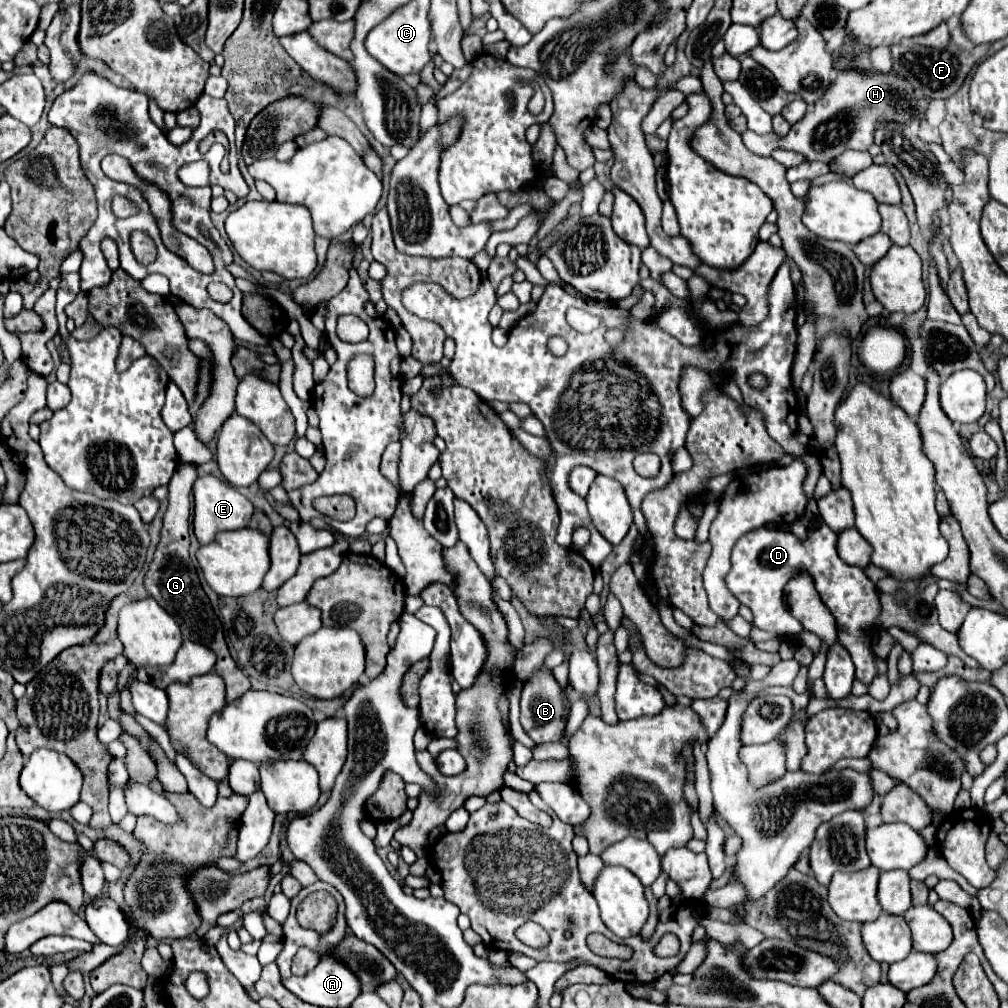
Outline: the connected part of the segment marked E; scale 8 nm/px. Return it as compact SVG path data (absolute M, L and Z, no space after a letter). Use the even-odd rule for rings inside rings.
M200 476L194 482L194 534L200 544L208 544L214 536L222 530L236 530L244 528L252 518L254 506L252 502L242 496L234 486L218 480L216 476Z

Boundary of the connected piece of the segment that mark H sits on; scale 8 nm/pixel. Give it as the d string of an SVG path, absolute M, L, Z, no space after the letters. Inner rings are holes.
M840 70L824 98L820 98L820 102L816 102L810 112L800 122L796 122L784 138L778 138L776 134L760 136L752 130L746 130L742 132L742 140L748 150L760 156L770 156L774 148L786 148L802 154L806 160L820 160L830 164L846 150L866 152L874 144L872 134L882 120L910 126L912 122L924 120L926 108L928 100L916 94L916 90L912 90L912 86L898 74L864 74L862 70Z

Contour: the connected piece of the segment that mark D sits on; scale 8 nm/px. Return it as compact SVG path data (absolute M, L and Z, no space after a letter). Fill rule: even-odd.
M820 522L818 528L810 530L808 538L800 542L792 532L758 528L742 536L732 550L732 568L726 576L728 590L752 610L754 626L768 632L778 632L780 636L792 640L802 632L802 624L788 612L784 604L784 586L798 574L798 570L808 570L818 584L824 604L830 608L836 622L844 628L838 632L840 644L852 654L856 664L856 678L870 684L876 676L876 664L868 648L868 632L876 622L880 612L876 586L866 578L864 570L858 566L848 566L836 554L836 534ZM790 632L790 634L788 634Z

